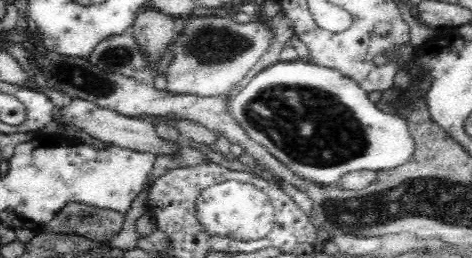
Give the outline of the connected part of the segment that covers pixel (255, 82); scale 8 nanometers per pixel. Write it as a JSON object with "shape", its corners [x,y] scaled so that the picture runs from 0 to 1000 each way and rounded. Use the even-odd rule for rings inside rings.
{"shape":[[[589,236],[587,248],[576,248],[576,256],[568,256],[568,264],[547,279],[492,384],[489,446],[504,469],[504,484],[521,508],[521,523],[530,527],[538,550],[566,574],[572,597],[593,632],[606,640],[606,651],[614,655],[623,678],[631,678],[636,694],[665,702],[665,709],[678,709],[686,721],[699,721],[699,713],[716,705],[725,682],[739,667],[754,667],[756,659],[790,659],[797,667],[839,651],[843,640],[858,632],[860,620],[867,620],[879,585],[879,543],[871,535],[873,523],[869,523],[860,465],[847,457],[843,442],[828,442],[801,422],[794,395],[784,395],[780,384],[778,357],[742,298],[729,295],[722,279],[708,267],[669,256],[669,248],[644,236]]]}

